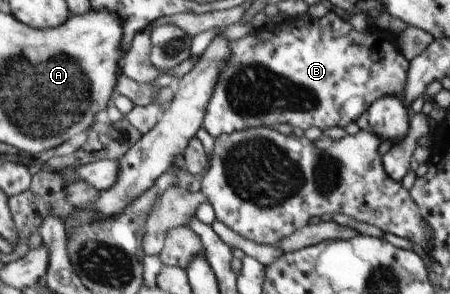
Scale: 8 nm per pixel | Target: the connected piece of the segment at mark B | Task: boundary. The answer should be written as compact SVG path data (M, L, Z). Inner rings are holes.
M287 17L288 21L284 19L236 41L230 40L230 57L220 69L202 123L202 128L212 137L260 126L275 128L281 123L290 123L292 127L304 131L313 125L322 131L332 127L344 128L356 122L379 97L404 93L410 63L397 50L398 40L394 41L390 33L382 33L382 37L378 37L377 27L369 26L364 31L356 31L349 26L346 37L337 41L323 35L318 23L308 21L308 17Z

